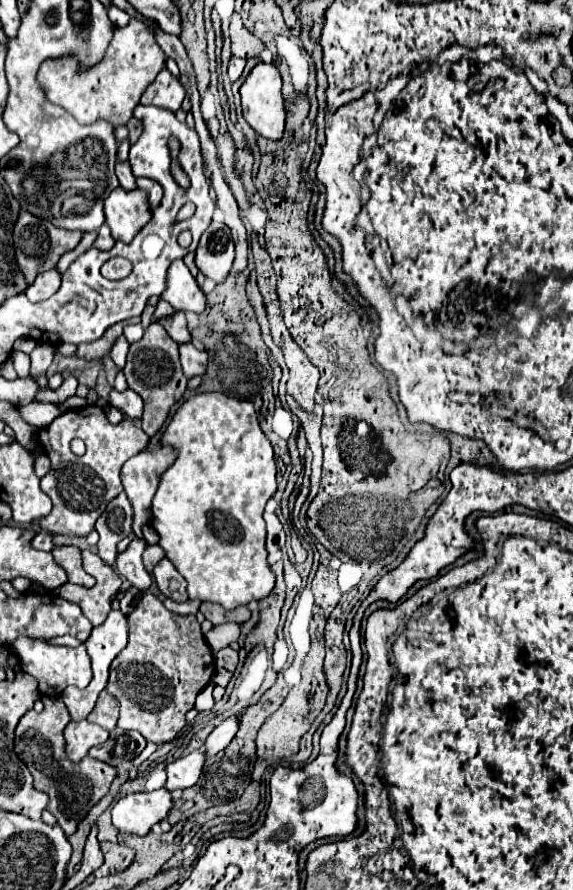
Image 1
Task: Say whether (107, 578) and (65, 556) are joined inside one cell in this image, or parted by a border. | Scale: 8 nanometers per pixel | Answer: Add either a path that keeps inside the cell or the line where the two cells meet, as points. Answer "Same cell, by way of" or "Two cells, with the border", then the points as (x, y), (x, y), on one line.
Two cells, with the border (68, 582), (88, 588), (93, 587), (96, 583), (95, 578), (89, 575), (83, 567), (82, 550)

